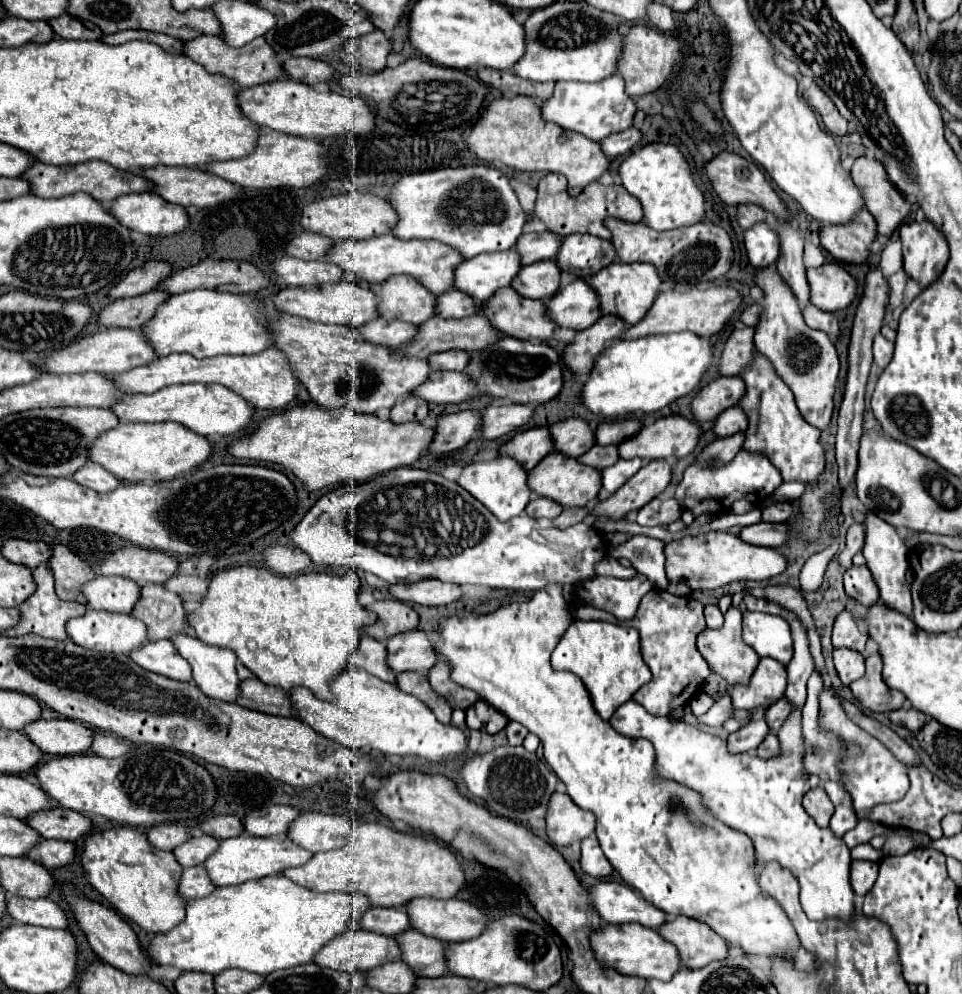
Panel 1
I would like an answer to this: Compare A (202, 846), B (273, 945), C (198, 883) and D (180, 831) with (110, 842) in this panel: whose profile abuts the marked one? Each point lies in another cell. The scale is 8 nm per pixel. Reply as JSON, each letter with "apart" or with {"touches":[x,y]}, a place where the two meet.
{"A":{"touches":[177,860]},"B":{"touches":[177,922]},"C":{"touches":[177,887]},"D":{"touches":[155,846]}}

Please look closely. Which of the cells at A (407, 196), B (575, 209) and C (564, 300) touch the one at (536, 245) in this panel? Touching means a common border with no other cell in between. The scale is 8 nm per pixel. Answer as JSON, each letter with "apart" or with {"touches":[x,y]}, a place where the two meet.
{"A":{"touches":[518,239]},"B":{"touches":[554,232]},"C":"apart"}

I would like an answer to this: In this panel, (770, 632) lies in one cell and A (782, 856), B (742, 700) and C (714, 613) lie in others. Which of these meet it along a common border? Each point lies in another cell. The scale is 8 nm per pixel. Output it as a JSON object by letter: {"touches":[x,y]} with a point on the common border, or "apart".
{"A":{"touches":[788,624]},"B":{"touches":[774,659]},"C":"apart"}

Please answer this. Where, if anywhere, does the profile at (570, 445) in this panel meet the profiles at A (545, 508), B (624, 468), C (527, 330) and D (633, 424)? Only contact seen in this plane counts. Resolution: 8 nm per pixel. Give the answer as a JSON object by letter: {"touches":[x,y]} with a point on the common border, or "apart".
{"A":"apart","B":"apart","C":"apart","D":{"touches":[595,437]}}

